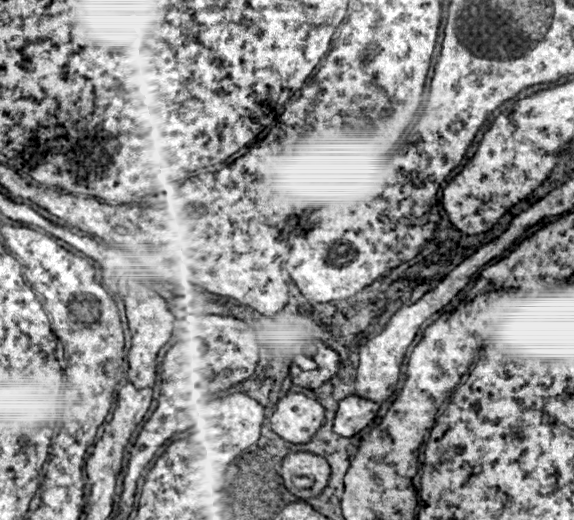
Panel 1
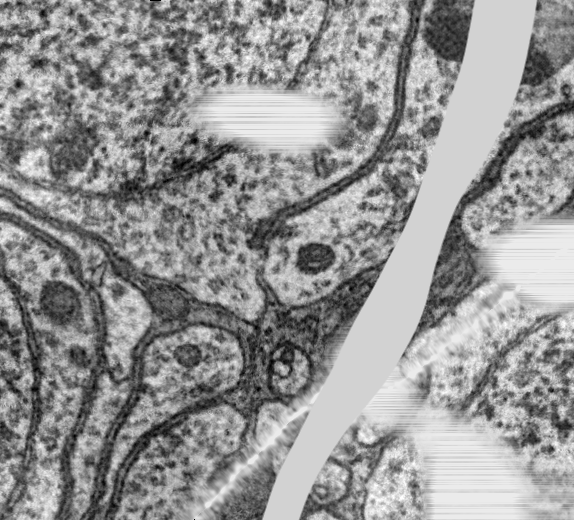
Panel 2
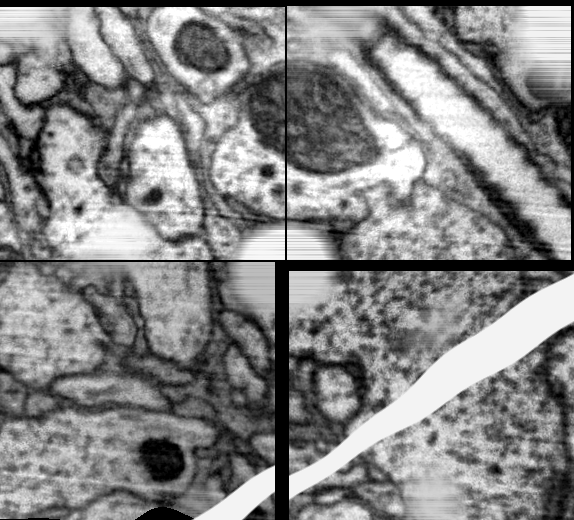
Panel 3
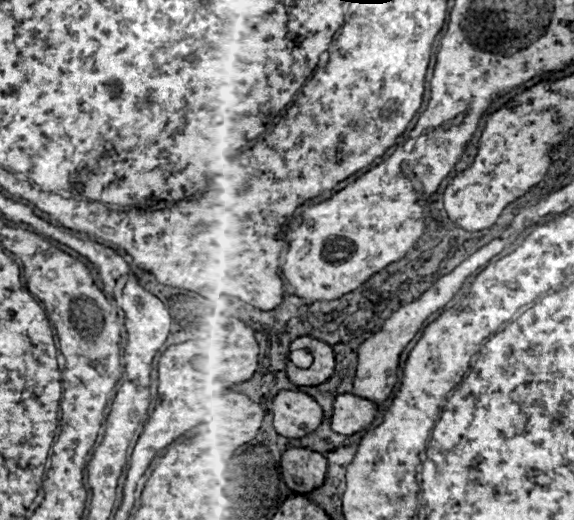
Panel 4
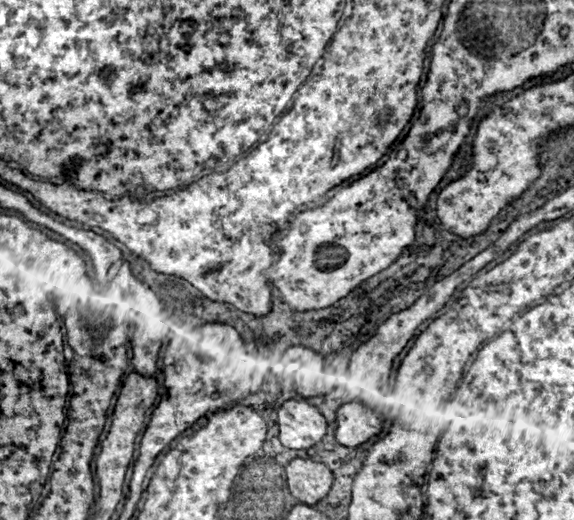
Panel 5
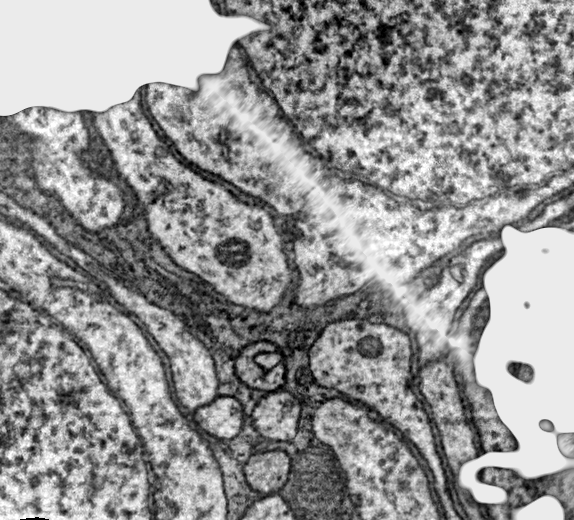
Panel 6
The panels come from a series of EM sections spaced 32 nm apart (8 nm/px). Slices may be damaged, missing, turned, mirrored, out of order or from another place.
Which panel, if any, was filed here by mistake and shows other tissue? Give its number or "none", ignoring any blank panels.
3

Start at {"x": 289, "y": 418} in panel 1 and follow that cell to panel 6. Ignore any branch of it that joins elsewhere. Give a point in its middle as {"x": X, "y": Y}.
{"x": 275, "y": 417}

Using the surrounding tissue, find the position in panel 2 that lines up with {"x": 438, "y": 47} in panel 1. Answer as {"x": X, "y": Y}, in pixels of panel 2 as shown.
{"x": 408, "y": 50}

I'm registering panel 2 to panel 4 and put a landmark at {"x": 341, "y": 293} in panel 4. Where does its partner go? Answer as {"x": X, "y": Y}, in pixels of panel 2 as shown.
{"x": 313, "y": 300}

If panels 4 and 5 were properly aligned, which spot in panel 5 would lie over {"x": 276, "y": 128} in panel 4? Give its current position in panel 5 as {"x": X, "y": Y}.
{"x": 269, "y": 136}

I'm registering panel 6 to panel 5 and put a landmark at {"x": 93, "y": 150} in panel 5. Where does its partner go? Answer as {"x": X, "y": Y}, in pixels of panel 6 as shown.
{"x": 478, "y": 158}

